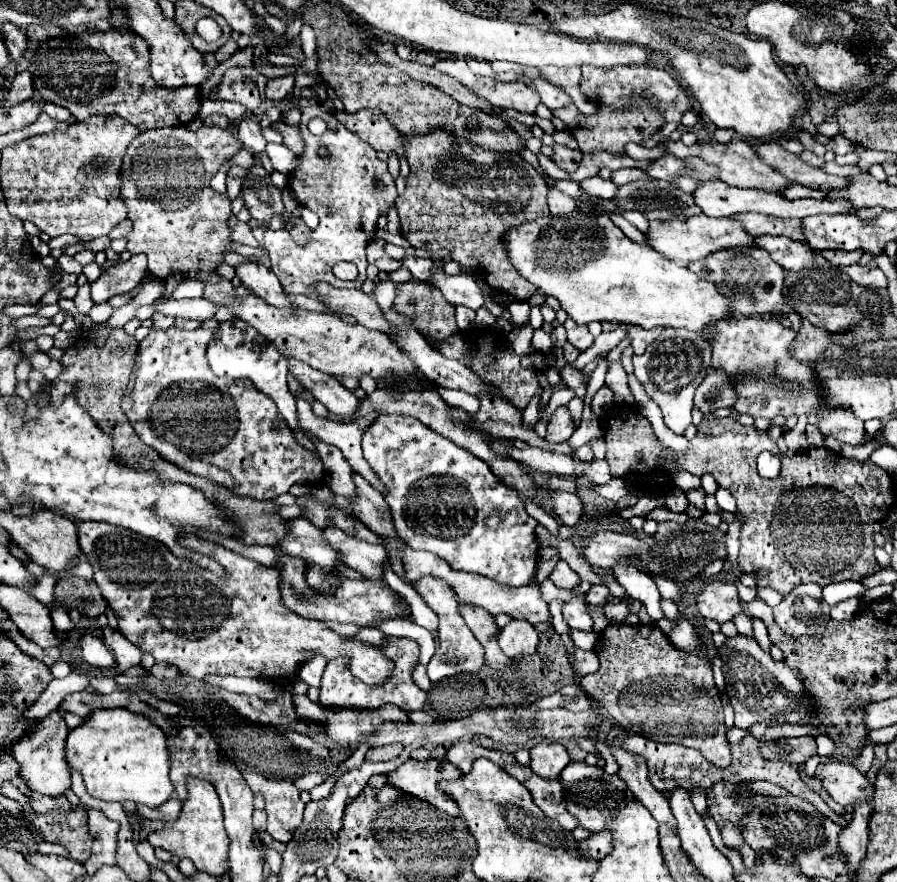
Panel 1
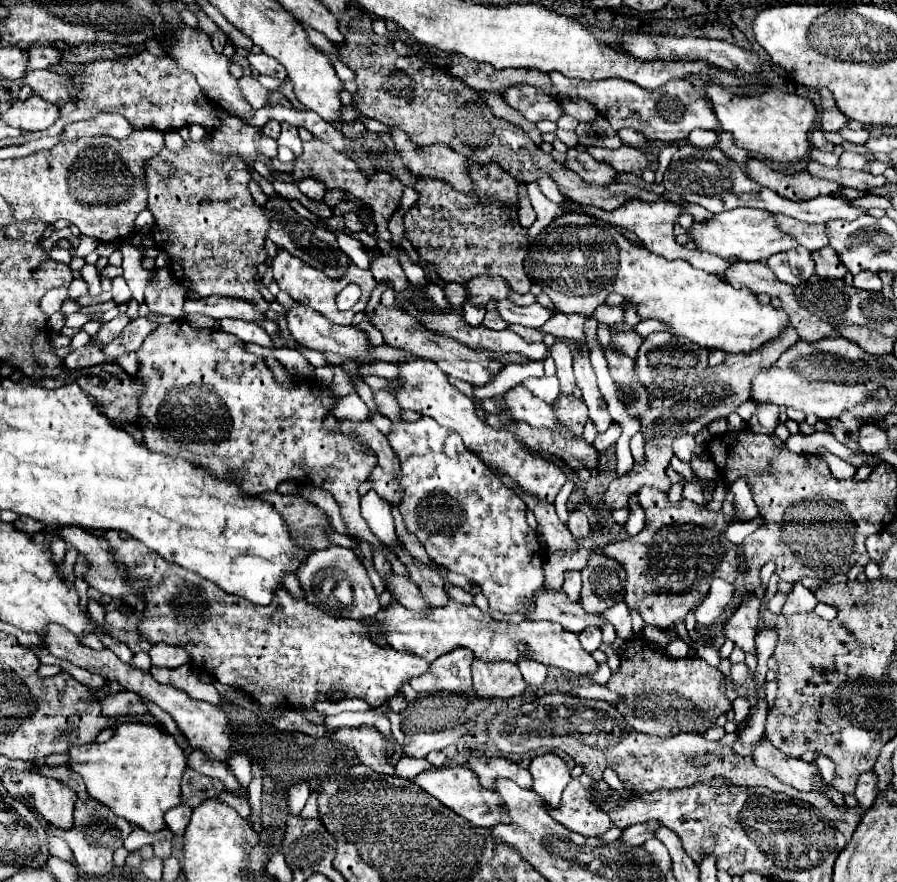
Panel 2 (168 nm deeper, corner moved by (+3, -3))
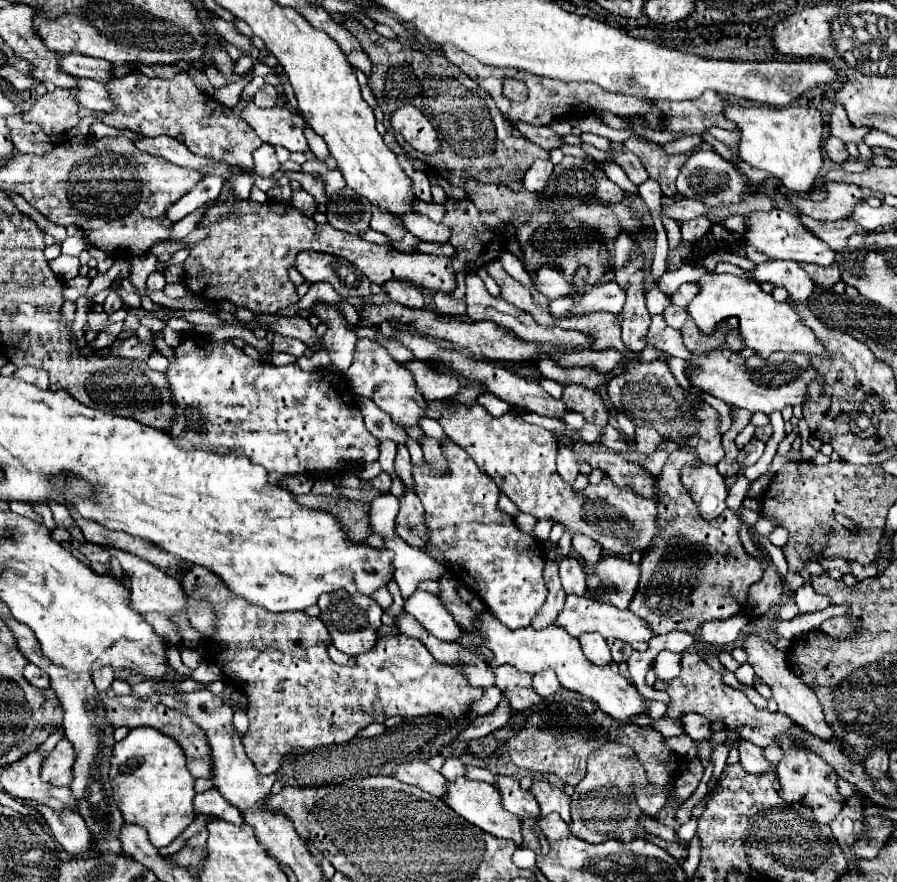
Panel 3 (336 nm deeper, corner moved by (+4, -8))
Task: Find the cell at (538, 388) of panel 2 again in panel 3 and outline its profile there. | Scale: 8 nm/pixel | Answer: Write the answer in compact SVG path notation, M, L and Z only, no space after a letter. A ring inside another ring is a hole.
M575 412L566 413L562 419L567 425L567 429L569 431L577 431L586 424L584 417L581 414Z

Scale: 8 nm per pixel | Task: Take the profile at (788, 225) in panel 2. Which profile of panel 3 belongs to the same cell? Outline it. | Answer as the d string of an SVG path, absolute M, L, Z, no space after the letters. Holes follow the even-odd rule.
M800 215L800 221L804 221L806 229L810 233L816 233L820 241L824 241L832 251L842 251L846 247L846 241L852 233L868 233L860 225L842 219L842 221L816 221L808 215Z

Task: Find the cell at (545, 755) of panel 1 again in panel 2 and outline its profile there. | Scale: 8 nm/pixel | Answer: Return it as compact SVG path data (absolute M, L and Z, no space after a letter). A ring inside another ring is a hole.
M553 754L533 758L529 772L533 776L533 790L553 808L561 806L561 792L569 784L571 776L567 764Z

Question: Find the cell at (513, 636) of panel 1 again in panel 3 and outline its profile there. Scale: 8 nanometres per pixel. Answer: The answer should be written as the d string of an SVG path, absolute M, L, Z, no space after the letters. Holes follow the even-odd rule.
M550 669L540 671L532 677L532 689L536 689L536 693L540 693L540 697L544 699L548 699L558 687L560 687L560 681L556 679L556 673L552 673Z

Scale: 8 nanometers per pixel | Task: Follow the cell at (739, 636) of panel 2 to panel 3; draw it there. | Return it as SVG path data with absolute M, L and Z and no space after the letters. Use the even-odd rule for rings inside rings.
M748 633L746 639L742 641L742 649L748 655L748 663L754 667L754 673L772 689L772 697L778 703L778 711L788 715L792 721L796 721L798 725L806 727L810 733L822 737L822 739L832 739L832 729L828 727L828 723L824 721L824 713L822 713L822 705L818 703L816 695L812 693L810 687L806 687L798 677L792 675L790 667L786 665L786 655L778 653L774 649L772 643L768 643L766 639L758 637L756 633Z

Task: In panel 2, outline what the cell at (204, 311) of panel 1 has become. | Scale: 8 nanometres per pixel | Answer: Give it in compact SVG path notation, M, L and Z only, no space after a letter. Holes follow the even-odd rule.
M207 296L201 300L185 300L183 304L185 314L197 312L203 316L213 316L217 320L221 318L241 318L247 322L263 322L269 320L265 314L257 312L255 306L241 298L229 298L229 296Z

